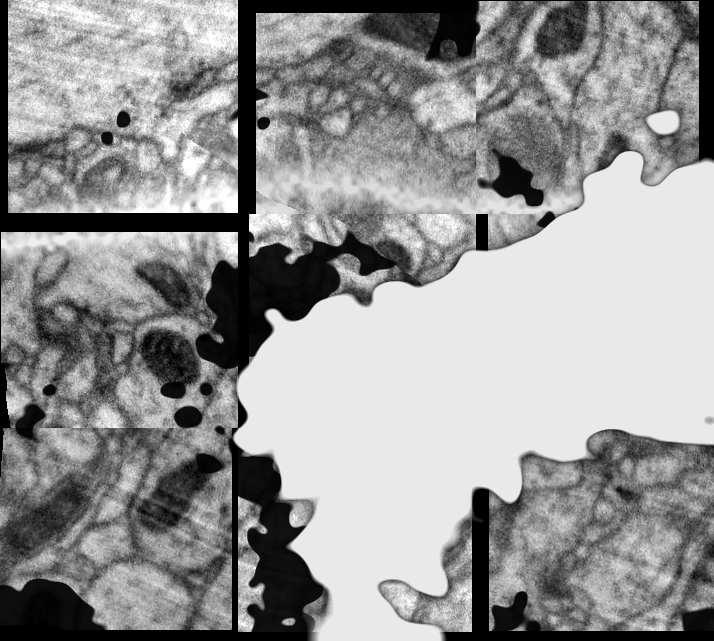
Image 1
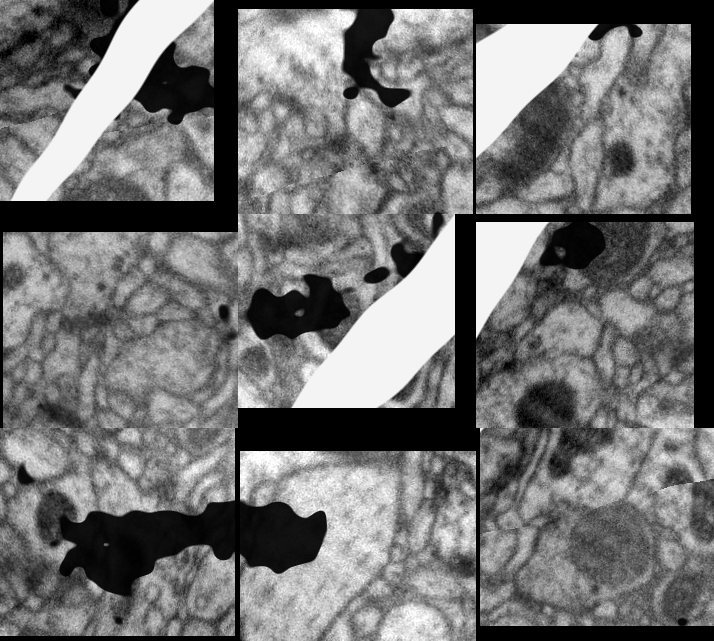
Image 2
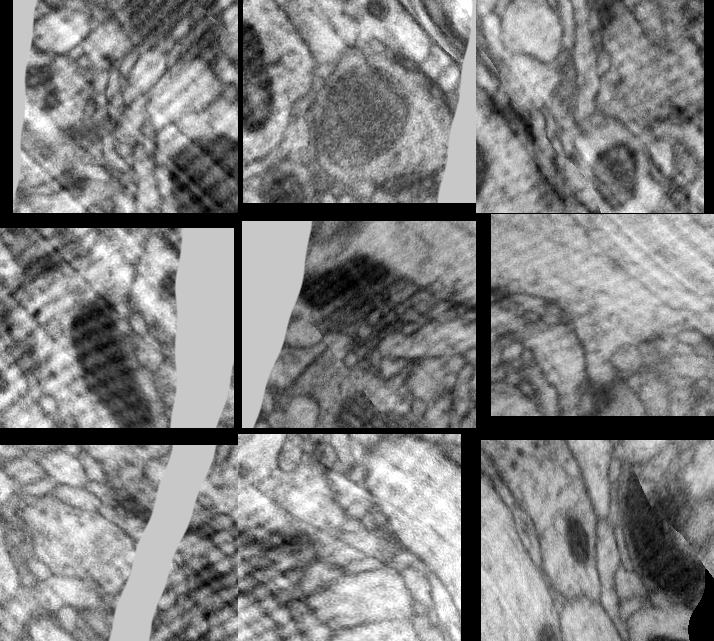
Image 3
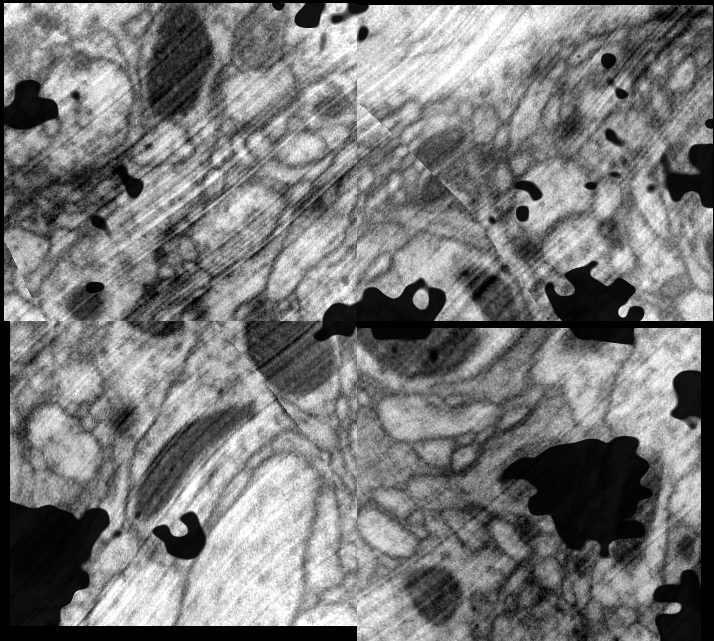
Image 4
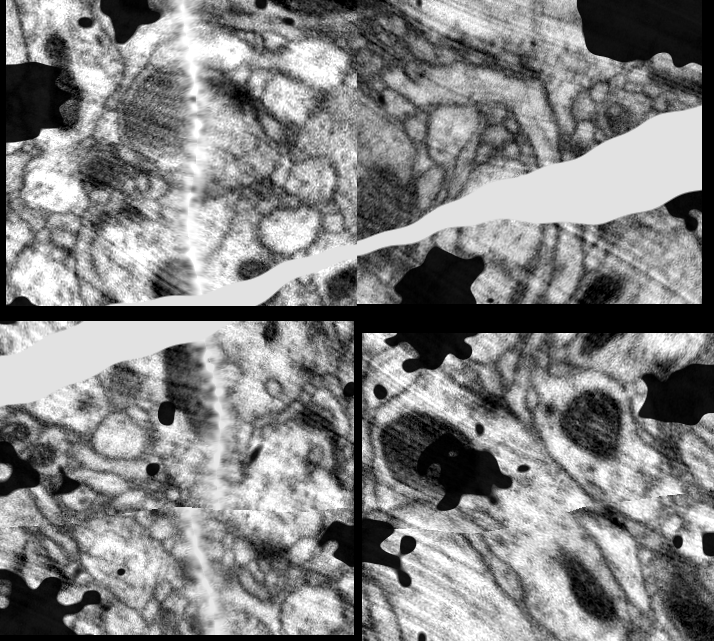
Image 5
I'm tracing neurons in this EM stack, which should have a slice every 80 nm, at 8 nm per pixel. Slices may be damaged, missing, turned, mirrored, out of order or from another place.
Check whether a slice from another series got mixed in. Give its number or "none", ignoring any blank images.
none

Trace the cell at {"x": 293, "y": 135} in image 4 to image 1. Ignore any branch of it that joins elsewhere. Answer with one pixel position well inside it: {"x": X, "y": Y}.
{"x": 704, "y": 483}

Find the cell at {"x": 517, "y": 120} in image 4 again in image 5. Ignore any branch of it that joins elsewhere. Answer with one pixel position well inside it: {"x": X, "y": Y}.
{"x": 458, "y": 83}

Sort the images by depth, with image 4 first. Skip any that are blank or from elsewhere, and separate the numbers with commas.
4, 1, 5, 3, 2

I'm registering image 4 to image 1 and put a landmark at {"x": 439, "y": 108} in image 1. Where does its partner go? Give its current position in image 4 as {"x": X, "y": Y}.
{"x": 402, "y": 419}

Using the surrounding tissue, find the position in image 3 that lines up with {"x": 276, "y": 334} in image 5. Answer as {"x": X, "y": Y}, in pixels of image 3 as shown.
{"x": 58, "y": 104}

